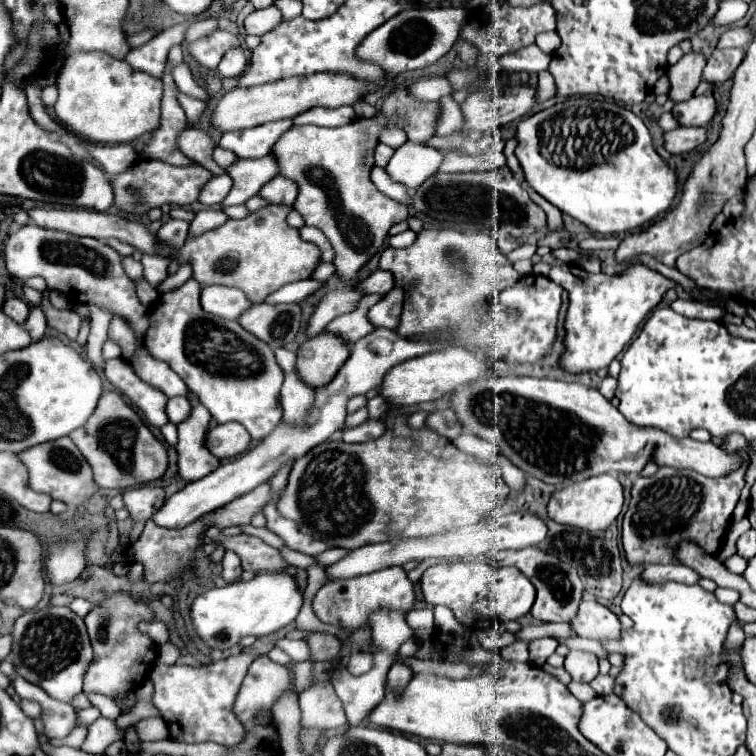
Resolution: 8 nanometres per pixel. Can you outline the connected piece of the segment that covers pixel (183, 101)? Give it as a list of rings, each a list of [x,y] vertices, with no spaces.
[[[178,91],[177,99],[190,124],[196,123],[206,110],[205,102],[191,98],[180,91]]]

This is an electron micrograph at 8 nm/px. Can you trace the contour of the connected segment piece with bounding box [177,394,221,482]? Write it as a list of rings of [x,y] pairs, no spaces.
[[[189,394],[189,402],[193,404],[193,412],[189,420],[177,426],[179,428],[177,454],[179,454],[179,476],[185,482],[195,482],[211,474],[221,462],[205,448],[207,424],[211,420],[209,410],[201,406],[195,394]]]

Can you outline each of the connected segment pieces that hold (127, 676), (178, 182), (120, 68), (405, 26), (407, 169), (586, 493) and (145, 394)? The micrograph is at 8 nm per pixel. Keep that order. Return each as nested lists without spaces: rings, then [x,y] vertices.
[[[117,594],[107,598],[103,604],[95,606],[85,616],[87,632],[95,652],[95,658],[85,674],[83,684],[85,692],[113,696],[117,692],[135,690],[145,680],[145,676],[149,674],[157,660],[157,647],[149,636],[137,630],[137,624],[141,620],[151,620],[151,608],[141,598],[129,594]]]
[[[149,160],[149,162],[137,162],[133,168],[121,172],[115,176],[113,190],[115,190],[115,206],[121,212],[127,214],[147,214],[151,208],[163,206],[163,204],[193,204],[197,202],[199,188],[209,180],[213,174],[205,170],[203,166],[187,166],[187,168],[175,168],[161,160]]]
[[[71,52],[59,70],[57,90],[59,90],[59,98],[55,104],[55,118],[67,130],[83,136],[89,142],[127,144],[137,140],[145,132],[153,132],[159,126],[163,82],[145,72],[133,70],[131,66],[123,64],[123,60],[115,60],[105,52]]]
[[[417,8],[405,10],[373,30],[359,46],[355,56],[365,62],[373,62],[385,70],[387,76],[397,76],[407,70],[417,70],[433,64],[451,50],[463,24],[467,22],[465,8]]]
[[[405,142],[395,150],[393,158],[385,166],[385,172],[391,180],[403,184],[409,192],[421,186],[429,176],[433,176],[441,166],[443,154],[425,144]]]
[[[601,474],[601,476],[581,482],[575,488],[561,488],[561,490],[553,492],[547,508],[549,508],[549,518],[559,524],[583,528],[589,532],[605,530],[617,520],[617,516],[623,508],[623,486],[617,480],[617,476]]]
[[[125,358],[107,360],[103,366],[103,372],[105,372],[105,378],[145,414],[149,424],[153,424],[155,428],[161,428],[163,424],[169,422],[165,414],[165,406],[169,398],[159,388],[153,388],[151,384],[143,382]]]

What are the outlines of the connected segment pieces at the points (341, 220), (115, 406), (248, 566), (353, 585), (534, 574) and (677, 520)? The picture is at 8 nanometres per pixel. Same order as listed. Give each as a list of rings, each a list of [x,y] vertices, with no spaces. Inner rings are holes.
[[[383,114],[373,118],[357,118],[339,128],[293,126],[273,146],[281,176],[293,180],[299,188],[295,210],[307,226],[319,228],[335,248],[337,274],[353,278],[357,270],[379,250],[383,250],[387,232],[393,224],[403,222],[409,214],[407,206],[381,194],[371,182],[373,150],[379,142],[383,126],[403,128],[403,120],[389,120]]]
[[[103,392],[87,424],[71,432],[69,438],[91,464],[93,478],[99,488],[135,488],[151,480],[159,480],[169,466],[165,446],[153,436],[139,414],[117,392]]]
[[[209,527],[205,533],[215,542],[219,542],[225,550],[231,550],[239,556],[243,570],[251,570],[255,574],[259,572],[277,572],[287,570],[289,564],[283,560],[281,552],[277,548],[271,548],[261,538],[237,534],[237,536],[225,536],[219,528]]]
[[[389,566],[373,574],[321,586],[313,598],[313,612],[321,622],[341,624],[347,630],[347,634],[351,634],[355,628],[369,624],[369,612],[373,612],[375,608],[387,606],[393,610],[409,612],[413,608],[413,602],[415,602],[415,590],[405,570],[401,566]]]
[[[523,548],[523,550],[489,550],[487,552],[487,562],[491,566],[515,566],[519,568],[529,582],[535,586],[537,596],[533,604],[533,618],[543,620],[543,622],[569,622],[579,608],[581,602],[581,592],[583,584],[579,580],[579,574],[573,566],[567,562],[561,562],[557,556],[543,552],[541,548]]]
[[[739,450],[743,464],[739,470],[723,478],[707,478],[695,470],[677,470],[663,466],[651,478],[639,476],[633,482],[631,502],[623,518],[621,542],[625,558],[631,566],[643,564],[677,564],[677,546],[681,542],[695,542],[707,554],[717,554],[729,524],[733,508],[745,486],[745,470],[751,464],[747,450]]]

